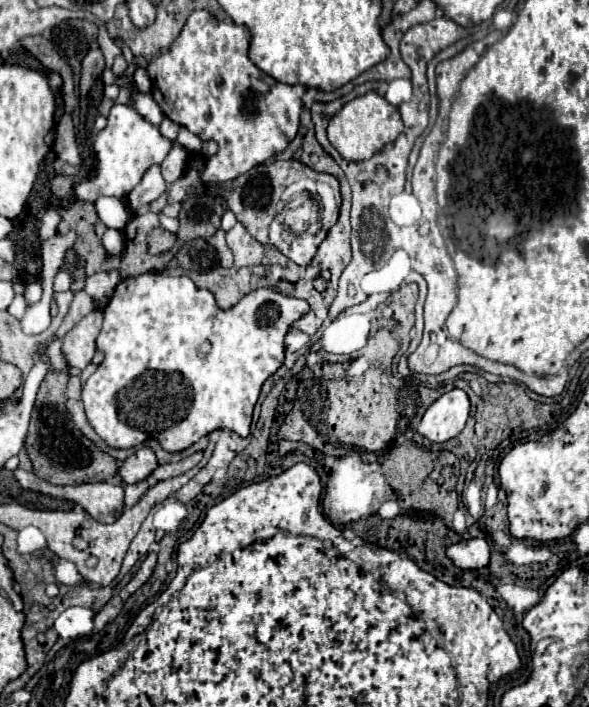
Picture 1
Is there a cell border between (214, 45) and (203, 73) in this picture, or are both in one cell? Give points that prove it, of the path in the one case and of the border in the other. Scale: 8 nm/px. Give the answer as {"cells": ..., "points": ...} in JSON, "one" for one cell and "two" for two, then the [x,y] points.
{"cells":"one","points":[[214,62]]}

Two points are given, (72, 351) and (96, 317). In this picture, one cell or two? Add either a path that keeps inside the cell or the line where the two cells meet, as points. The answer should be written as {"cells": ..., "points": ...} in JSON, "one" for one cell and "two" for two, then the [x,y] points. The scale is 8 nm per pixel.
{"cells":"one","points":[[84,332]]}

